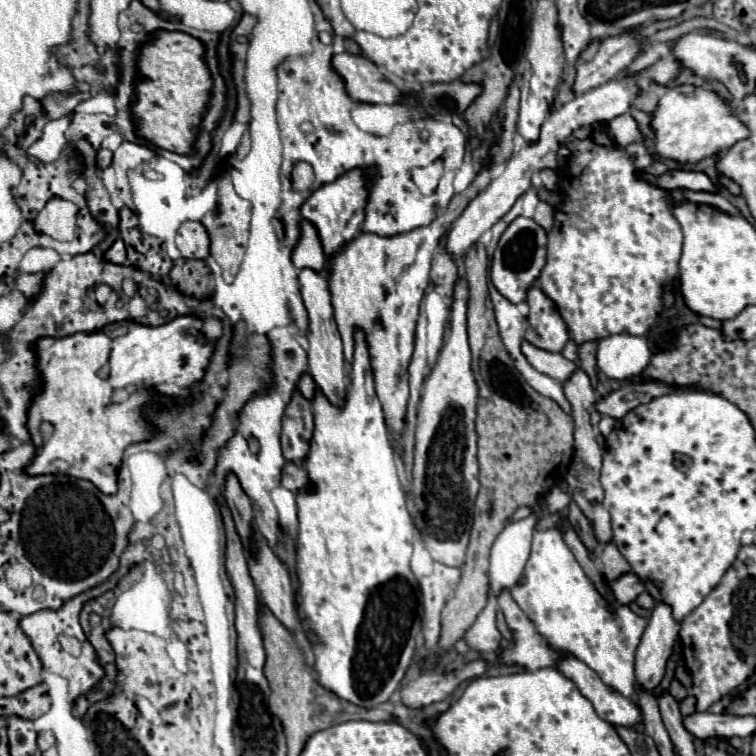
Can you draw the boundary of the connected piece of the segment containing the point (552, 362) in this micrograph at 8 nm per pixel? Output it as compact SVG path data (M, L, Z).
M522 340L522 354L530 362L530 366L534 366L538 372L550 374L550 378L560 380L560 382L570 378L570 374L578 368L576 362L566 360L560 352L550 354L548 350L538 350L536 346L530 346L530 342L526 340Z

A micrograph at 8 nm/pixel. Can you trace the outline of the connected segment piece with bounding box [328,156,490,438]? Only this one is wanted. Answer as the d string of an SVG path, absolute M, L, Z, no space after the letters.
M490 156L482 158L482 170L474 176L470 186L454 196L442 216L430 226L396 234L394 238L378 234L358 234L346 242L336 254L328 256L328 288L334 306L334 318L344 340L346 362L352 362L354 354L354 328L362 328L368 336L368 348L374 368L376 394L384 406L386 422L400 438L404 428L406 404L408 404L408 362L414 350L414 328L418 318L418 306L428 286L432 256L446 234L450 224L464 212L470 200L490 182Z

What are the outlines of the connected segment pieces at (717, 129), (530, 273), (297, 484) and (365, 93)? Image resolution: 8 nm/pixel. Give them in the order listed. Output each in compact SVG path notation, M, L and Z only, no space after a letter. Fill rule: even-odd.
M674 86L662 94L658 100L656 110L652 116L652 130L654 130L654 148L660 158L676 160L680 164L694 164L702 158L714 156L716 152L728 150L738 140L748 136L746 126L734 116L732 104L724 102L718 94L696 88L696 86Z
M520 216L506 228L496 246L490 268L490 280L504 298L508 298L514 304L520 304L526 300L526 290L540 276L544 264L546 264L546 232L532 218Z
M286 462L286 466L282 468L282 486L292 492L308 488L308 474L302 468L302 464Z
M348 52L334 54L334 70L342 74L346 92L356 102L394 104L402 96L402 92L378 72L376 64L364 56L354 56Z

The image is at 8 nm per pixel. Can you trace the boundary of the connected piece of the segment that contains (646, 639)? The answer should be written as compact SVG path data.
M656 604L636 650L636 686L652 692L660 684L678 632L680 622L672 618L670 606Z

